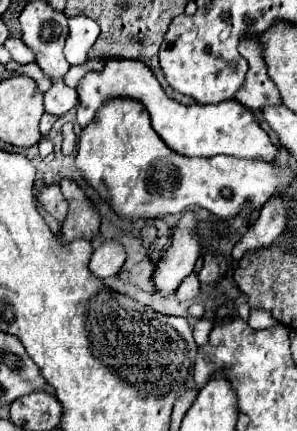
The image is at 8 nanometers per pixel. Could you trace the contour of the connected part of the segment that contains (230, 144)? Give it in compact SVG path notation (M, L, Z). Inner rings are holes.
M108 59L102 71L86 73L78 87L80 107L78 107L78 123L86 127L98 113L100 105L116 97L130 97L140 101L150 113L152 127L160 135L160 139L178 155L184 157L216 157L216 155L232 155L232 157L260 157L260 159L276 159L278 147L270 141L268 133L260 127L252 111L236 101L224 101L216 105L182 105L170 99L160 87L154 73L140 65L140 61L124 61L124 59Z

